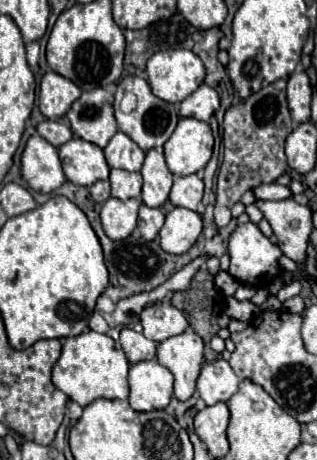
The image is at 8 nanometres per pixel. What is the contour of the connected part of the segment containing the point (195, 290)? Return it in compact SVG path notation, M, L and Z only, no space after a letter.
M200 269L194 275L190 289L174 293L172 305L184 311L190 327L204 339L206 361L214 361L218 353L210 347L210 339L220 329L218 315L224 311L224 295L214 285L214 277L208 273L208 269Z

